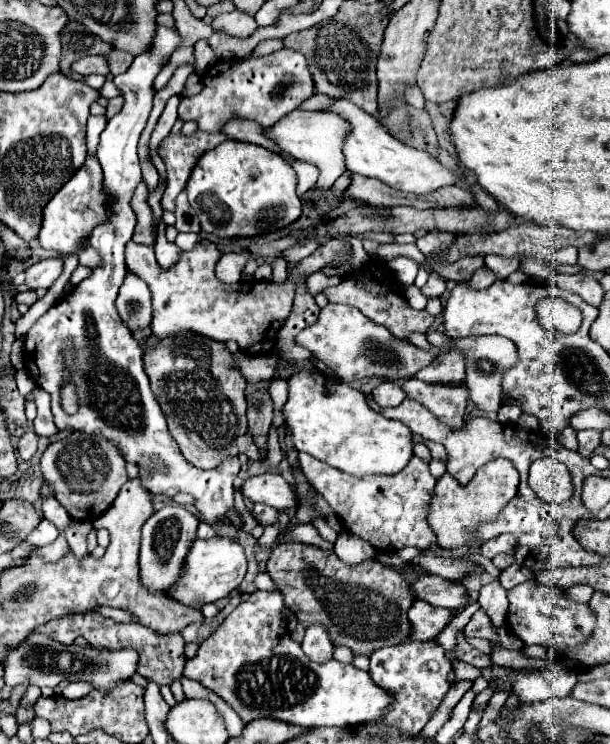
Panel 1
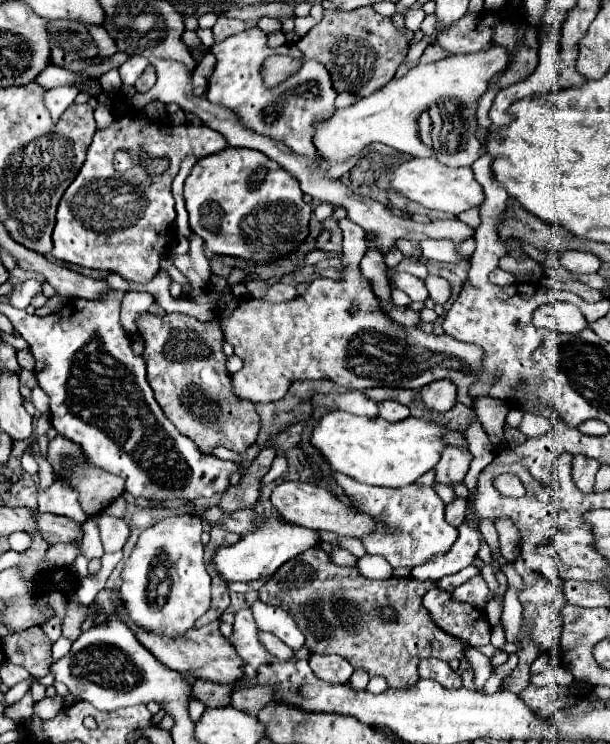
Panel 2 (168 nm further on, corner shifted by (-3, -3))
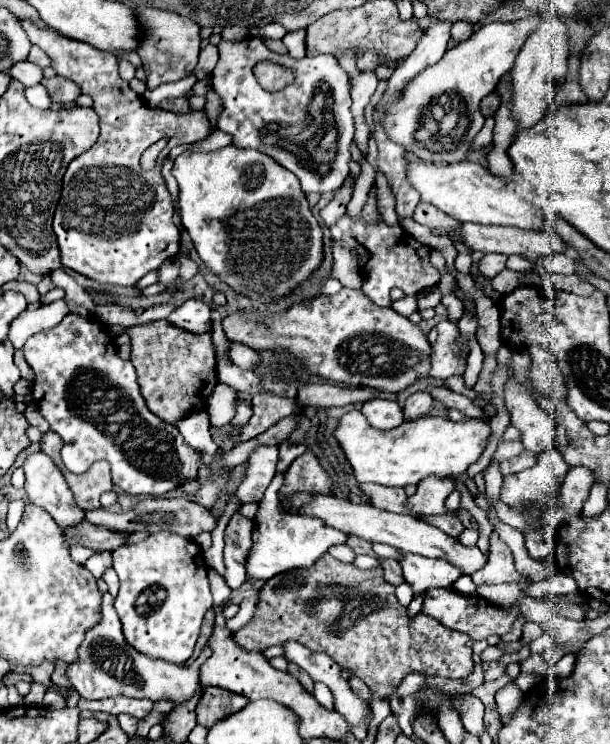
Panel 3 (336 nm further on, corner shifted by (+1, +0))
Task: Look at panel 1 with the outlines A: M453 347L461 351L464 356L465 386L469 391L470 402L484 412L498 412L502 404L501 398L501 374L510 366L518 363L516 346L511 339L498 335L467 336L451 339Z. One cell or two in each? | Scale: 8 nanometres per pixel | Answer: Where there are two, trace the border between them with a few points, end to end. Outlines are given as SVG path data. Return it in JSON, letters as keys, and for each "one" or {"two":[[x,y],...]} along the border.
{"A":"one"}

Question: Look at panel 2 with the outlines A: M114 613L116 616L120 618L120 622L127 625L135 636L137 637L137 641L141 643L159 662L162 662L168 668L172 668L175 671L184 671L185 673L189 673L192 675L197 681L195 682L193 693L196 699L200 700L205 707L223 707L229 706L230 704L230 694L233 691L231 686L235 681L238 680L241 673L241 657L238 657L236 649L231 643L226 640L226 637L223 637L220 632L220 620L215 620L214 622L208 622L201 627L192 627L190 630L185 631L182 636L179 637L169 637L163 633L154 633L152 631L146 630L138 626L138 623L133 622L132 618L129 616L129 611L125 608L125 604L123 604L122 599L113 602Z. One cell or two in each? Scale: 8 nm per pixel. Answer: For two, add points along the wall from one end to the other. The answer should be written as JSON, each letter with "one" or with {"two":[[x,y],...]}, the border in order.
{"A":{"two":[[197,679],[203,677],[210,681],[227,683],[230,686]]}}

